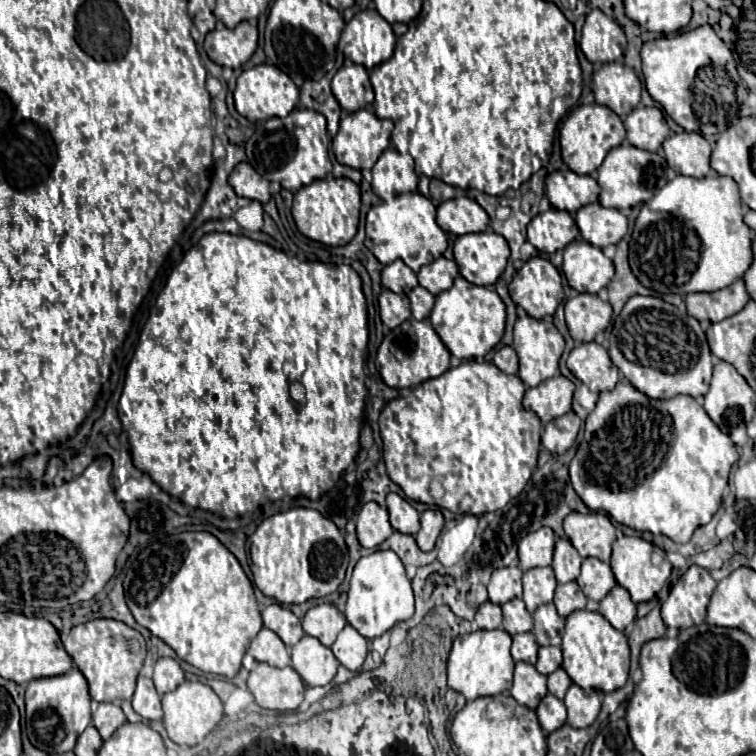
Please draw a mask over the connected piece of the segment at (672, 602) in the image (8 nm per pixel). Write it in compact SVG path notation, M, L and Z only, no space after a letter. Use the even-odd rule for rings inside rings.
M692 565L670 589L666 603L662 605L662 619L670 629L688 629L692 625L700 625L706 617L706 607L712 591L716 589L716 581L712 575Z

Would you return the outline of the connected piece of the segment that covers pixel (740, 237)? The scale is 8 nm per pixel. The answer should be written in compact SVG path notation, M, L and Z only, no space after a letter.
M676 175L656 195L642 205L630 239L630 267L638 281L656 293L696 293L718 291L740 279L752 263L750 229L742 221L738 185L732 177L688 177Z

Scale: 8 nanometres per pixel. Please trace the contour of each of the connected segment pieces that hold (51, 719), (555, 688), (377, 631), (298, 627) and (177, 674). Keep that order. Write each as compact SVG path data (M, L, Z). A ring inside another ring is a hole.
M78 667L58 677L40 677L26 687L26 735L36 749L46 753L66 753L76 745L78 735L90 725L88 685Z
M558 667L554 673L548 675L548 693L552 693L558 699L564 699L566 689L570 685L572 685L572 679L568 677L568 673L562 667Z
M374 551L356 563L350 579L344 615L348 623L368 639L384 635L396 623L406 621L414 615L414 595L410 579L406 577L404 565L394 551Z
M278 603L268 605L262 611L262 619L264 619L264 627L272 629L284 641L284 645L288 645L288 647L296 645L304 635L302 621L290 609L286 609Z
M162 657L154 665L154 685L160 695L174 691L184 681L184 671L178 665L178 661L170 657Z

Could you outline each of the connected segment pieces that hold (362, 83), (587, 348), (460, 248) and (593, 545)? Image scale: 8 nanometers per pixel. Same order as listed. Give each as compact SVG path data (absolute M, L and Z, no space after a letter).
M344 65L332 79L332 93L340 107L348 113L364 109L374 103L374 91L368 71L362 65Z
M594 341L576 345L568 355L566 365L594 393L614 389L620 379L620 371L610 361L608 351Z
M492 231L466 233L466 235L458 237L454 243L454 261L458 263L460 275L466 281L470 281L474 285L482 285L482 287L496 283L496 279L502 275L502 271L508 263L508 255L510 255L510 249L508 249L506 239L498 233L492 233Z
M570 513L564 521L564 533L578 549L580 557L610 559L610 549L616 539L616 527L604 513Z

